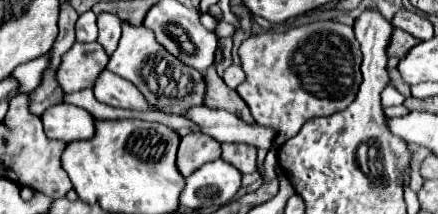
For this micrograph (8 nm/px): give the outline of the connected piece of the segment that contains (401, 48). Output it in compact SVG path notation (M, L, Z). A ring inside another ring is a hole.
M393 28L393 34L391 34L391 40L389 40L389 46L387 46L387 56L397 56L397 58L403 58L413 46L417 44L417 40L399 30L399 28Z

